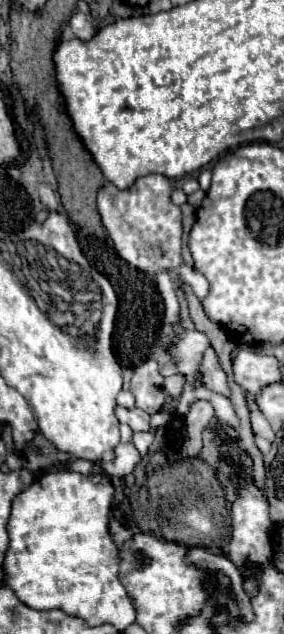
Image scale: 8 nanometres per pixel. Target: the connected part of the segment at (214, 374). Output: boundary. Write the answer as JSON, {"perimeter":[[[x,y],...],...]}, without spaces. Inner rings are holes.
{"perimeter":[[[210,347],[206,353],[204,353],[204,361],[202,361],[202,383],[212,389],[214,393],[220,393],[220,395],[230,395],[228,393],[228,385],[226,385],[226,375],[224,371],[220,369],[218,365],[218,359],[216,359],[216,353],[214,349]]]}

